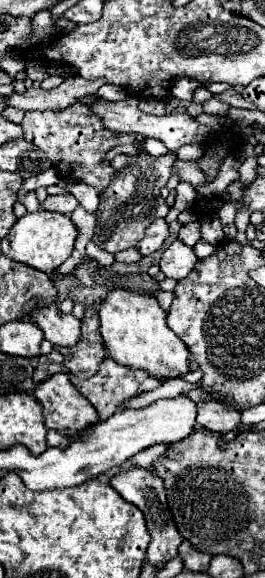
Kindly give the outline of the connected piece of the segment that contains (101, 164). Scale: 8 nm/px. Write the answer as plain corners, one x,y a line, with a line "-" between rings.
76,102
68,106
62,112
26,112
22,120
24,138
34,142
38,148
46,152
46,156
52,160
58,178
66,182
84,182
94,186
100,194
110,186
110,180
114,180
116,170
106,162
106,154
118,146
118,144
134,144
136,136
130,134
114,134
106,132
100,118
84,104

